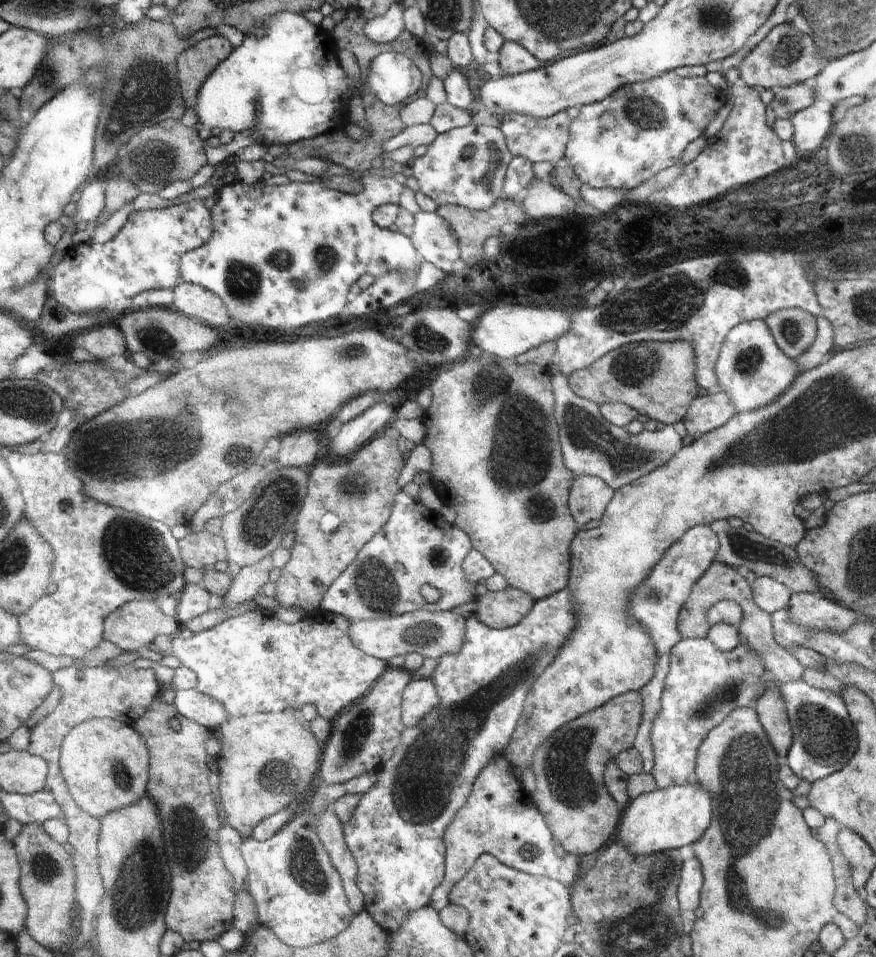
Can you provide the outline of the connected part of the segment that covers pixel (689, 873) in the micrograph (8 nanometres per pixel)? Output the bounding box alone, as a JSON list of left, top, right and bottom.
[678,845,703,936]

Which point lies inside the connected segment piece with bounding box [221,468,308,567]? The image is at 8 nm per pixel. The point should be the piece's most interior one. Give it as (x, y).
(256, 528)

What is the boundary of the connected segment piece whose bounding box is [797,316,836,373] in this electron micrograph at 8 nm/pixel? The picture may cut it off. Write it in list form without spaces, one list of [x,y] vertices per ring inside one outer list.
[[[819,316],[818,321],[820,338],[815,338],[811,348],[797,358],[798,368],[802,370],[802,373],[820,366],[836,349],[832,324],[823,316]]]

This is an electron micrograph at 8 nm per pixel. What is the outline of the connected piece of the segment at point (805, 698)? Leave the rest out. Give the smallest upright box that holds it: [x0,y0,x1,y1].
[777,681,858,783]

